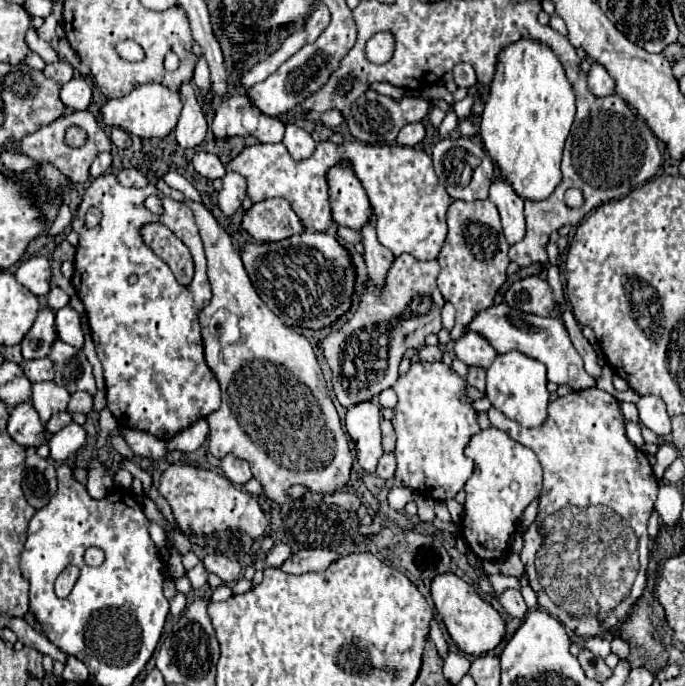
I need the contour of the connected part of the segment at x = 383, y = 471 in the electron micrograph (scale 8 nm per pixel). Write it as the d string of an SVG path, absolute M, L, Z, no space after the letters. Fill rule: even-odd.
M384 454L378 462L378 468L376 468L376 474L382 478L382 480L390 480L394 478L396 474L396 458L394 454Z

